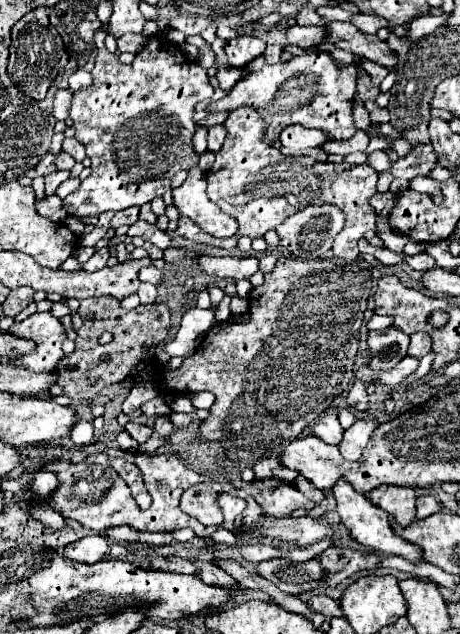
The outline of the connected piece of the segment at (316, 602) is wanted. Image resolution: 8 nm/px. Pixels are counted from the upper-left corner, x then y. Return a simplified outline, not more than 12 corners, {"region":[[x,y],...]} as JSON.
{"region":[[314,596],[308,608],[324,616],[342,616],[342,608],[328,596]]}

